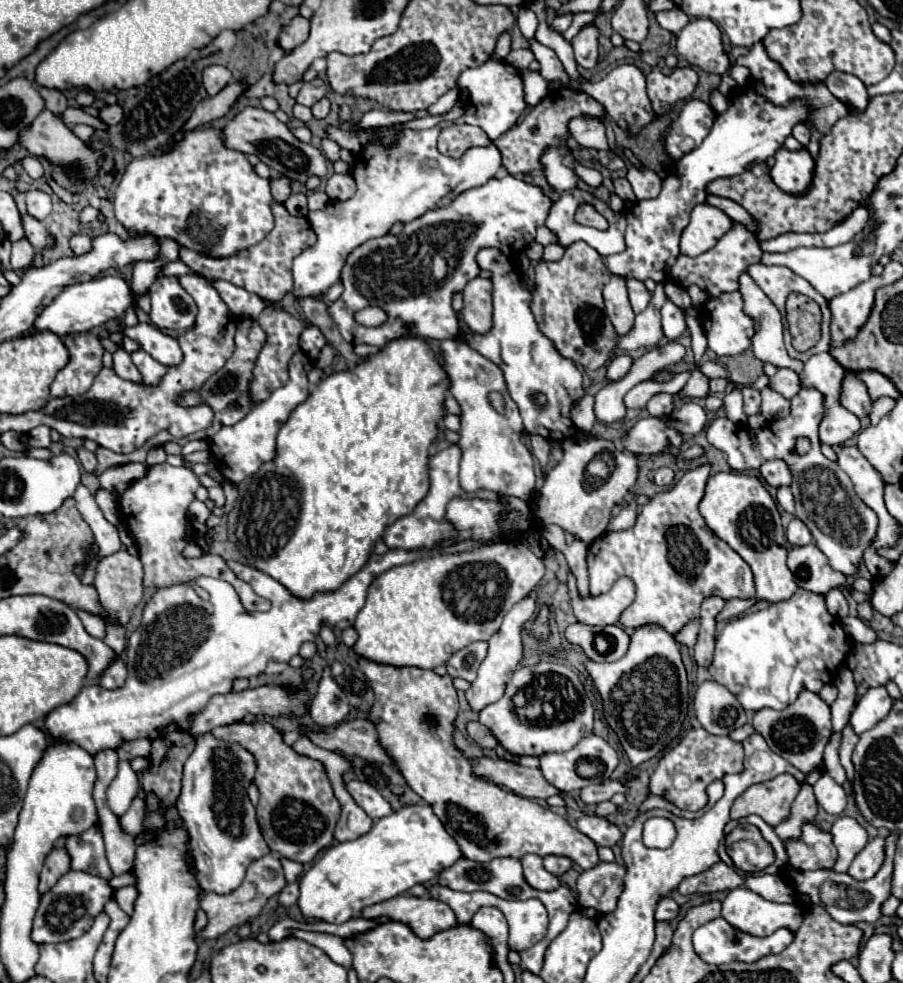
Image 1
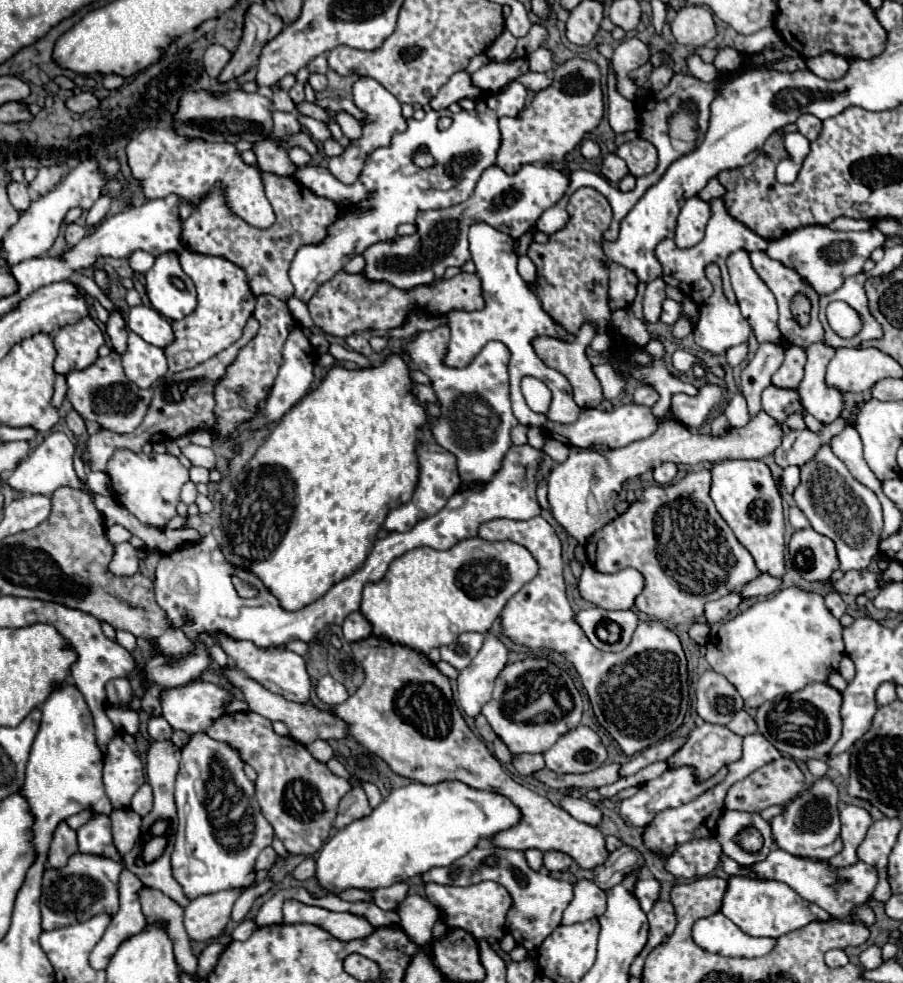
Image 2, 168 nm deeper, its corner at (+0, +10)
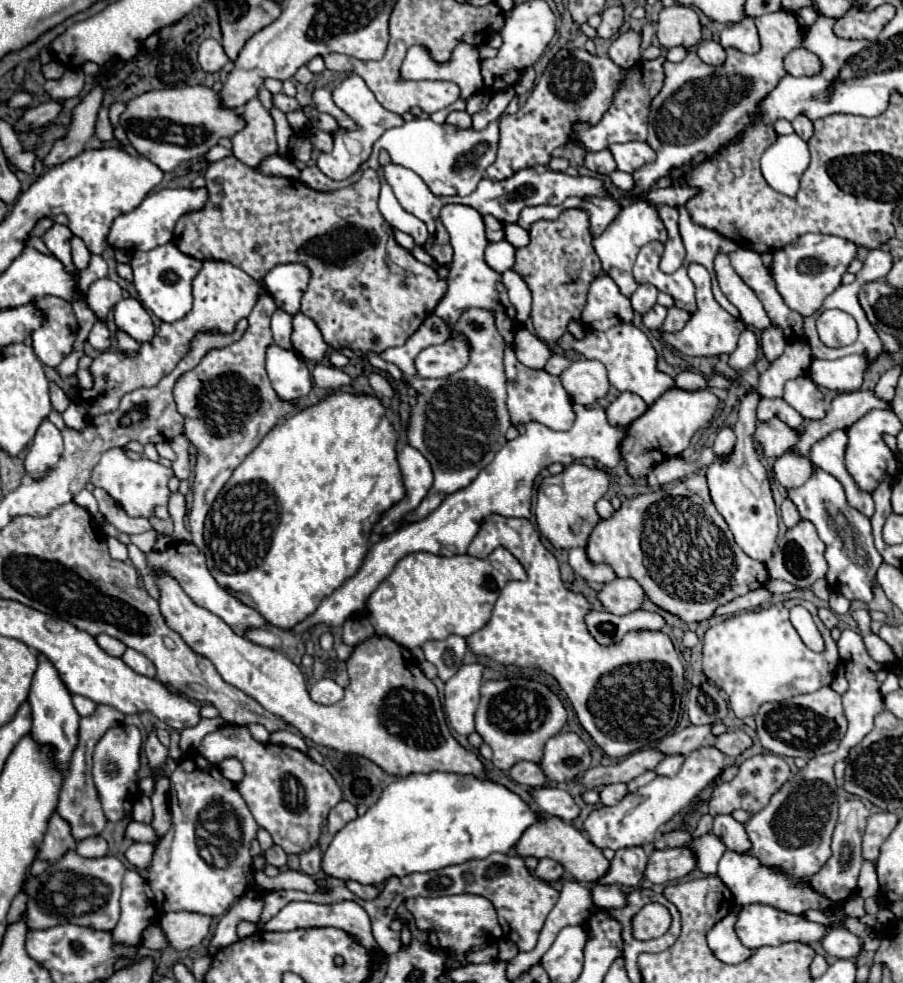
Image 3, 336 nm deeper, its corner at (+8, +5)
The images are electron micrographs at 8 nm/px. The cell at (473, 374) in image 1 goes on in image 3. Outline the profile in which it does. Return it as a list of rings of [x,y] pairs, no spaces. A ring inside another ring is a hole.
[[[466,311],[466,315],[462,315],[458,321],[458,327],[470,343],[470,363],[446,379],[422,379],[414,367],[414,361],[422,349],[438,345],[450,335],[446,323],[442,323],[442,319],[438,319],[434,313],[426,317],[422,327],[402,347],[392,347],[380,353],[384,361],[400,367],[404,381],[418,393],[418,405],[414,407],[408,423],[408,443],[430,461],[434,471],[432,489],[404,523],[424,519],[442,503],[446,495],[468,487],[478,477],[482,467],[486,467],[486,463],[490,463],[490,459],[494,459],[494,455],[506,443],[504,433],[512,425],[510,415],[506,415],[506,377],[502,363],[504,343],[494,327],[494,317],[490,311]]]

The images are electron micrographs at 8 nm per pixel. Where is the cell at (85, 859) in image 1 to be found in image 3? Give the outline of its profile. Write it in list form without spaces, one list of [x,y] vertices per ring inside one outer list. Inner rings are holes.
[[[96,835],[96,837],[86,837],[86,839],[78,841],[76,853],[82,857],[104,857],[106,849],[108,849],[106,841],[100,835]]]

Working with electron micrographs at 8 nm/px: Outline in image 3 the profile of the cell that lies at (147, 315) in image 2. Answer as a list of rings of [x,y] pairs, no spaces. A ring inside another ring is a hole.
[[[132,297],[122,299],[114,307],[114,319],[116,319],[118,329],[128,333],[138,343],[148,343],[156,335],[156,329],[154,329],[154,323],[152,323],[150,315],[140,305],[140,301],[136,301]]]

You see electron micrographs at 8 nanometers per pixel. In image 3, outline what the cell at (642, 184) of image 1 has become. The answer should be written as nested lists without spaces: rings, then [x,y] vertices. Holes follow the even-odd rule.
[[[640,141],[618,143],[608,149],[610,149],[614,161],[618,163],[618,171],[624,171],[624,173],[634,173],[642,165],[648,165],[656,159],[656,153],[652,151],[652,147],[648,143],[640,143]]]

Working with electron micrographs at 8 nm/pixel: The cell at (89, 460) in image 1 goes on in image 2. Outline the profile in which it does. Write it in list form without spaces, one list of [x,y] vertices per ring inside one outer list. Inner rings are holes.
[[[70,410],[70,412],[68,412],[68,416],[66,416],[66,424],[68,424],[68,428],[74,432],[74,436],[76,436],[78,440],[86,440],[86,438],[88,438],[84,420],[82,420],[82,416],[80,416],[76,410]]]

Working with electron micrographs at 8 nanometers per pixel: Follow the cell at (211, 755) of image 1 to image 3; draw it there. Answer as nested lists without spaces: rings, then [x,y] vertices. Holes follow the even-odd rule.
[[[190,753],[186,755],[174,769],[174,773],[170,775],[170,813],[172,813],[172,819],[174,819],[174,825],[172,825],[172,843],[170,843],[170,833],[162,839],[158,851],[154,853],[154,863],[150,865],[150,871],[148,871],[148,883],[154,891],[154,897],[156,897],[156,905],[160,907],[160,911],[168,913],[168,911],[198,911],[198,913],[204,913],[204,915],[212,915],[212,917],[218,917],[218,915],[224,915],[232,903],[236,903],[252,885],[254,885],[254,865],[252,865],[252,855],[250,855],[250,843],[256,839],[256,833],[258,833],[258,823],[254,821],[246,801],[242,799],[242,795],[238,793],[238,787],[236,783],[228,783],[220,771],[208,763],[200,753]]]

